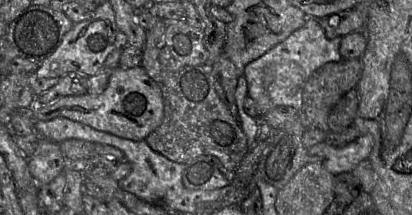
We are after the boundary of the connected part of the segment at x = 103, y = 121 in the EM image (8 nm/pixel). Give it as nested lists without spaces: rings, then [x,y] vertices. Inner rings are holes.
[[[141,66],[129,69],[115,68],[104,91],[98,95],[61,97],[52,103],[34,104],[30,109],[30,118],[49,121],[58,117],[67,118],[95,130],[130,139],[144,140],[163,119],[163,100],[160,89]]]

